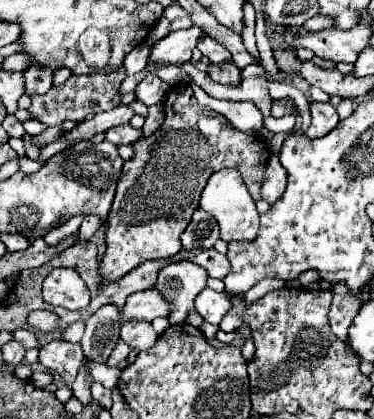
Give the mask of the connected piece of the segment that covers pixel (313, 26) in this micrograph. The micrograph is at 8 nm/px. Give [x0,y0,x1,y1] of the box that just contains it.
[302,16,334,32]

